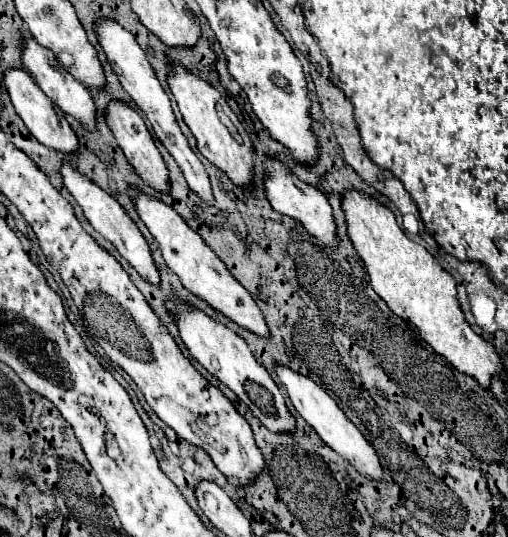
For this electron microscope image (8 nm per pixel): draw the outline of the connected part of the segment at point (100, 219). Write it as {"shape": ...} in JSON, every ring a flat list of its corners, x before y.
{"shape":[[63,163,61,165,61,177,65,187,69,189,69,193,75,197,75,201,81,205,85,217,89,219,89,223,93,225,93,229,97,233,101,233,105,239,109,239,117,251,139,271,139,275,151,283,159,283,159,273,155,269,155,263,151,259,151,251,145,239,141,239,141,231,137,229,137,225,131,221,131,217,123,211,123,207,101,187,97,187,95,183,89,183,89,179,85,179,85,175,81,175,81,171,77,171,73,165]]}

